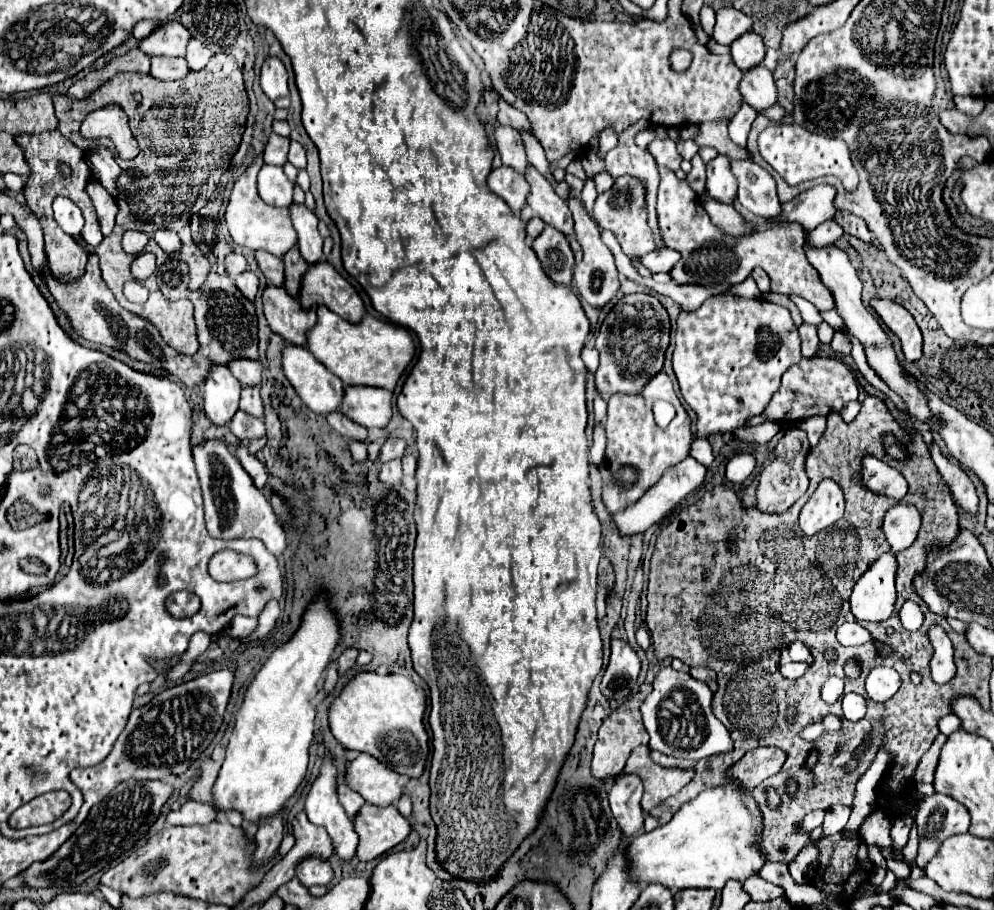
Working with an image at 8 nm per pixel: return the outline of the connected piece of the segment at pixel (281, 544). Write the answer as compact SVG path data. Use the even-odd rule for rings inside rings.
M208 440L202 446L194 448L194 462L204 494L206 510L206 528L214 538L258 538L274 554L282 554L286 548L284 530L266 500L264 492L252 484L252 478L246 474L242 464L234 458L232 450L218 440Z

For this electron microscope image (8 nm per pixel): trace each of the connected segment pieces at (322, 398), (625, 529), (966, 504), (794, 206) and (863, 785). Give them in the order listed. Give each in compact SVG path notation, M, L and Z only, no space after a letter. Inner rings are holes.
M288 344L282 350L282 368L284 368L286 378L290 380L290 384L294 386L294 390L302 398L302 402L312 412L316 412L316 414L330 414L330 412L336 412L340 408L342 398L344 398L344 384L342 384L342 380L338 376L334 376L330 370L326 370L326 366L322 366L306 348Z
M686 458L682 460L678 466L672 466L634 506L628 506L626 510L622 512L616 512L612 518L614 518L614 524L618 528L618 532L622 534L622 538L630 538L630 536L636 536L636 534L642 534L646 532L650 526L654 526L656 522L660 522L668 512L672 512L672 508L676 504L680 504L680 500L686 498L686 494L690 494L692 490L696 490L702 482L704 482L704 476L706 476L706 466L698 464L694 458Z
M932 442L928 446L928 450L930 450L930 456L932 456L938 472L942 474L944 482L948 484L954 502L958 506L962 506L966 512L976 514L978 512L978 496L976 496L976 488L974 488L970 476L956 462L950 462L946 456L942 456L936 442Z
M818 184L794 200L782 204L782 218L778 222L800 222L804 230L814 230L820 222L834 218L834 196L836 188L830 184Z
M880 746L874 762L856 782L856 800L852 806L852 814L848 824L842 830L842 832L848 832L848 836L852 836L860 828L862 818L866 818L872 812L872 806L876 802L876 792L880 788L880 776L886 774L888 764L890 764L890 752L884 746Z

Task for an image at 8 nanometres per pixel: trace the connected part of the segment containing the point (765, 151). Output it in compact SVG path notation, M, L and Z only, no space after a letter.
M776 124L776 126L766 128L760 134L758 148L760 148L760 156L770 166L778 160L778 164L774 164L772 168L788 184L800 184L800 182L820 178L820 176L838 176L846 190L854 190L854 186L858 184L858 174L856 174L856 168L852 166L850 150L842 138L808 132L806 128L798 124Z

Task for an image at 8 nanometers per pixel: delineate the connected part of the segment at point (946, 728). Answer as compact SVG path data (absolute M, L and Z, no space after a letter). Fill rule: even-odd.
M948 714L948 716L944 716L944 718L940 718L940 732L942 734L952 734L952 732L956 732L960 728L960 722L958 722L958 718L954 718L954 714Z

